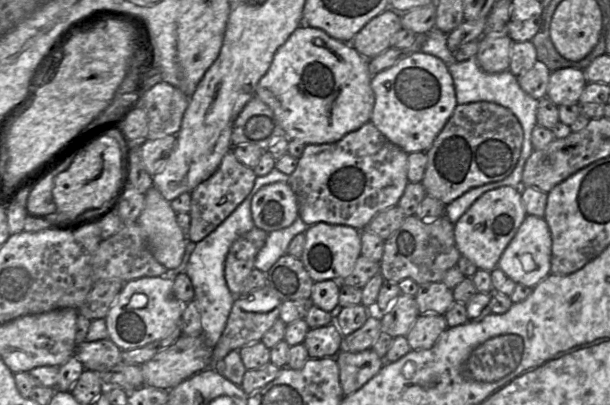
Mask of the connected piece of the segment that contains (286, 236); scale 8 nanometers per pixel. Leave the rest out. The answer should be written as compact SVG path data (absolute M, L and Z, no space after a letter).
M298 217L290 226L268 233L264 246L256 255L254 268L267 272L283 255L287 254L291 240L299 233L305 233L308 225Z

